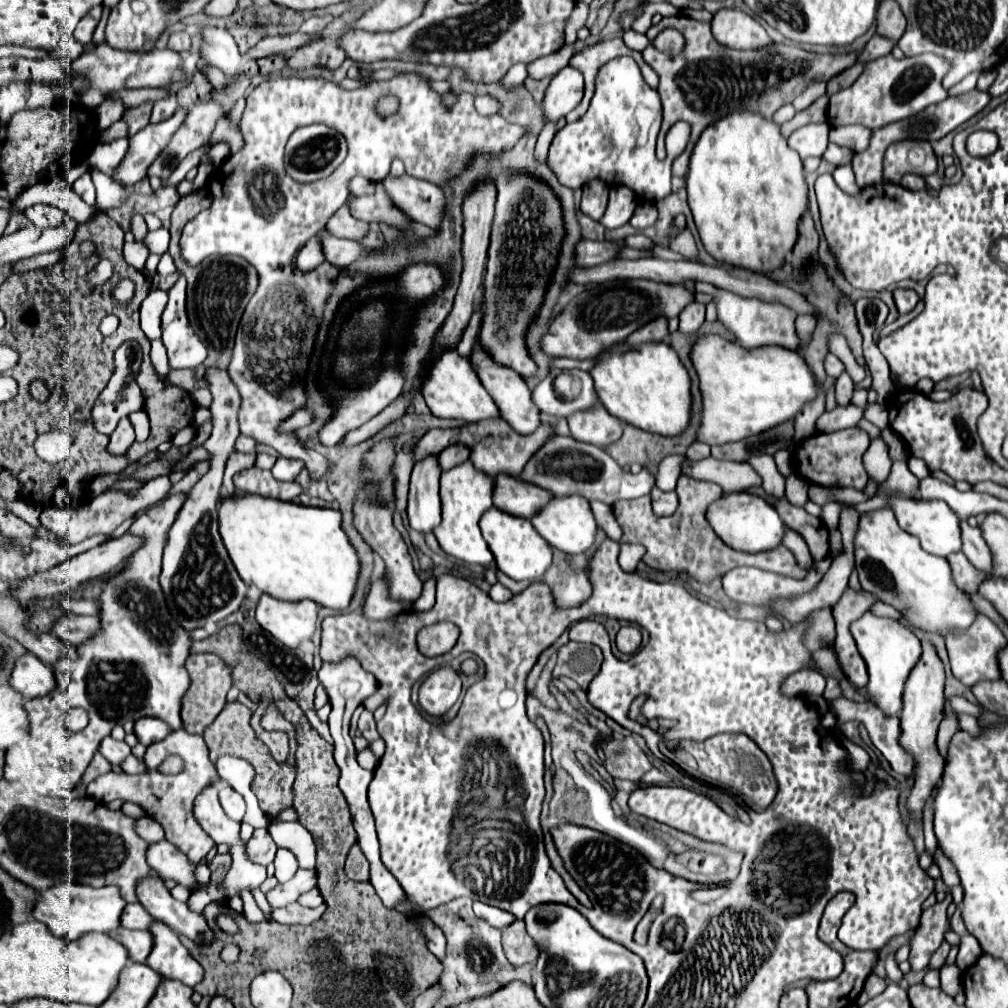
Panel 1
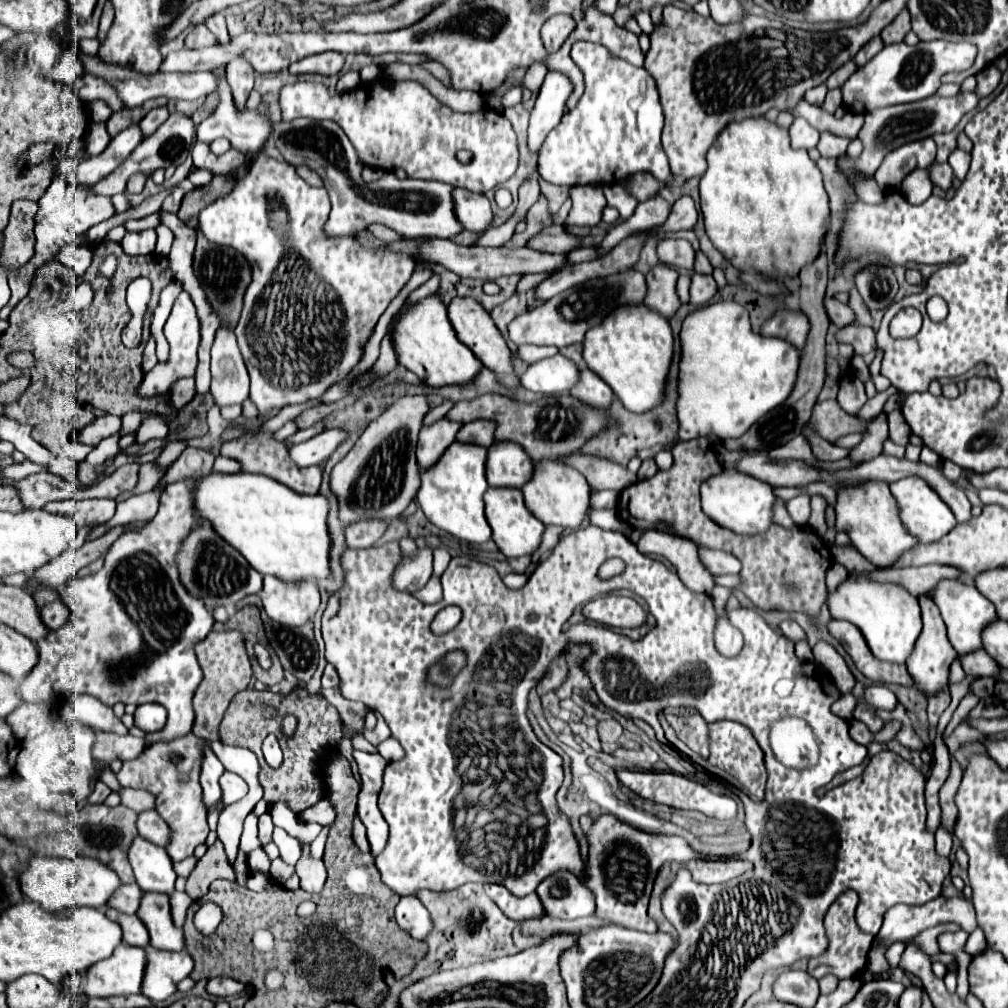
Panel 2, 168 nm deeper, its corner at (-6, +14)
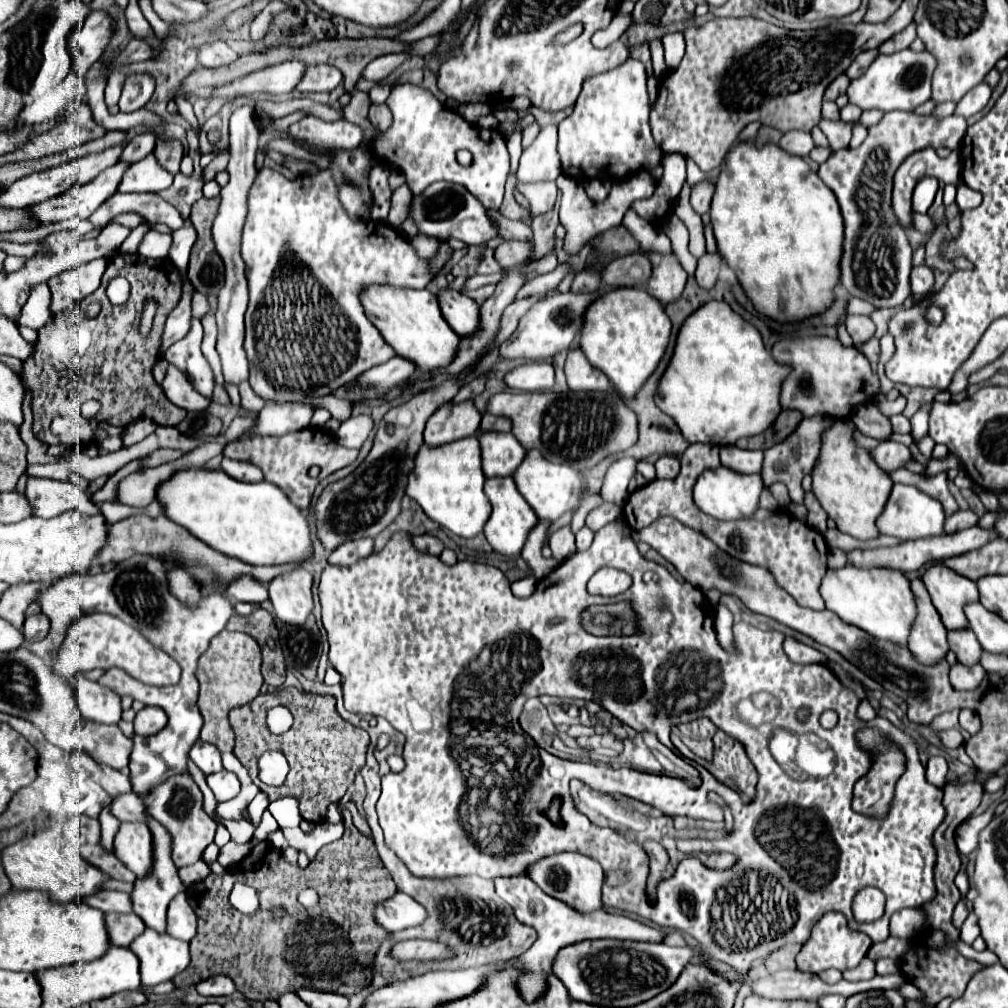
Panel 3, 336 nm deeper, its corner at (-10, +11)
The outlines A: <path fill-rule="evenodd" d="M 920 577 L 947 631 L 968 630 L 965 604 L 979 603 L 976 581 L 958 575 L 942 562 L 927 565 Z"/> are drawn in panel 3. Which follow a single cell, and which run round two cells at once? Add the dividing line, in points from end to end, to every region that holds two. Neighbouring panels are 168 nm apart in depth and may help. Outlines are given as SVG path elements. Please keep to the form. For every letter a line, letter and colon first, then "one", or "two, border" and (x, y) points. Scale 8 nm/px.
A: one

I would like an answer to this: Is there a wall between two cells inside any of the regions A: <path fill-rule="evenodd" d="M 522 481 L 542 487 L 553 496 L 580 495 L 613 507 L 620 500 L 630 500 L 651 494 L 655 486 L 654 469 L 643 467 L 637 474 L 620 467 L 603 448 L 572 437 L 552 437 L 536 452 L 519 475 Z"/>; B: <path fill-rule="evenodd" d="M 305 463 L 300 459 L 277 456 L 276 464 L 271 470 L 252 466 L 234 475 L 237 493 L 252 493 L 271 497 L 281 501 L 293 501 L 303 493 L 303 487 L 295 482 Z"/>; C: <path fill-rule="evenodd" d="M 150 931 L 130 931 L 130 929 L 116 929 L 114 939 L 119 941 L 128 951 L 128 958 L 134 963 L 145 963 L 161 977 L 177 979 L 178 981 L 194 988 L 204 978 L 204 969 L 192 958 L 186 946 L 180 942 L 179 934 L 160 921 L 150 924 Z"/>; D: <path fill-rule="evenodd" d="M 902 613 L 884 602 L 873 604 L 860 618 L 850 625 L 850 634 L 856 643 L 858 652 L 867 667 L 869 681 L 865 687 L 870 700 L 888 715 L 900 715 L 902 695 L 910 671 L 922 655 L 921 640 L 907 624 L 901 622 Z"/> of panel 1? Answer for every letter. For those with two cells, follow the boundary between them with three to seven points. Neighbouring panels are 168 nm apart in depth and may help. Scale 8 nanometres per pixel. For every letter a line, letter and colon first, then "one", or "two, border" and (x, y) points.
A: one
B: two, border (271, 470), (271, 473), (279, 480), (294, 482)
C: two, border (150, 931), (152, 940), (151, 951), (147, 955), (145, 962)
D: two, border (870, 610), (876, 615), (900, 620)

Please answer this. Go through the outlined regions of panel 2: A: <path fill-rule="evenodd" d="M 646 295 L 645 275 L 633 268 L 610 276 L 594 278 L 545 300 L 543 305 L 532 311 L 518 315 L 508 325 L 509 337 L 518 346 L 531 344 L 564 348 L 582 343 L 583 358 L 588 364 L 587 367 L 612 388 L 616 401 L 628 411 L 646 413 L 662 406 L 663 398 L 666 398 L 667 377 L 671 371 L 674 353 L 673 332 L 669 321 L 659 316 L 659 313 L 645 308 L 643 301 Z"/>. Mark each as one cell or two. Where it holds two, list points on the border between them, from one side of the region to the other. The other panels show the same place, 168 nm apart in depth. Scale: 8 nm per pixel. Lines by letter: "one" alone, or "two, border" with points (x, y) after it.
A: two, border (642, 304), (623, 305), (615, 308), (599, 324), (593, 326), (584, 335), (583, 343)

